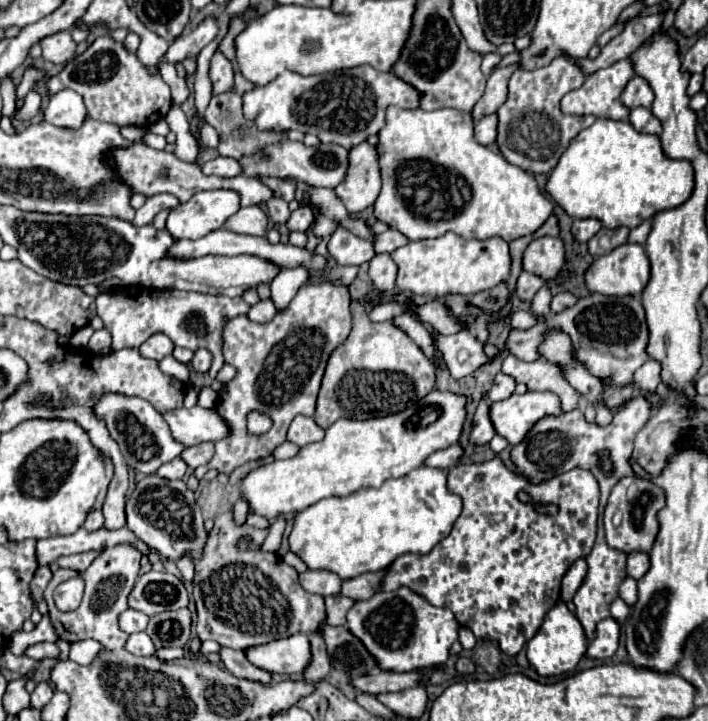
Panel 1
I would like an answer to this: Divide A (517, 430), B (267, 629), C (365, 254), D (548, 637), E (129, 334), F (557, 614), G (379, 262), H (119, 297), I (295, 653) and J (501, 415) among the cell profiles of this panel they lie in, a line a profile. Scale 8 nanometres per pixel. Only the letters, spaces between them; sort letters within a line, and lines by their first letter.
A J
B
C
D F
E H
G
I

